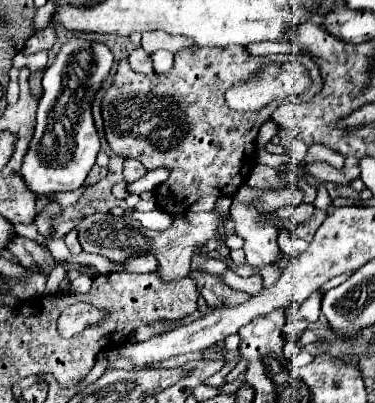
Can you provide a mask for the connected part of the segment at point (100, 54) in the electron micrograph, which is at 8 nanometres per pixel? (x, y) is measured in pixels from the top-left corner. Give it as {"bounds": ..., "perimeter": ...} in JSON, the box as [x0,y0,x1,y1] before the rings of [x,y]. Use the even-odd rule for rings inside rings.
{"bounds":[21,34,113,194],"perimeter":[[[75,34],[61,46],[55,62],[43,76],[45,94],[39,100],[35,134],[21,166],[25,184],[31,192],[51,194],[77,190],[85,184],[99,152],[99,134],[95,130],[91,106],[111,68],[113,52],[107,44],[91,42]]]}

